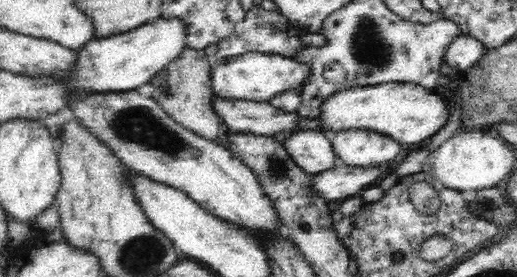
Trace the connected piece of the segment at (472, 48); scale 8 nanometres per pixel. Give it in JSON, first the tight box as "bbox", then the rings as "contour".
{"bbox":[443,32,487,72],"contour":[[[461,32],[446,45],[443,61],[457,72],[465,71],[487,53],[481,39]]]}

